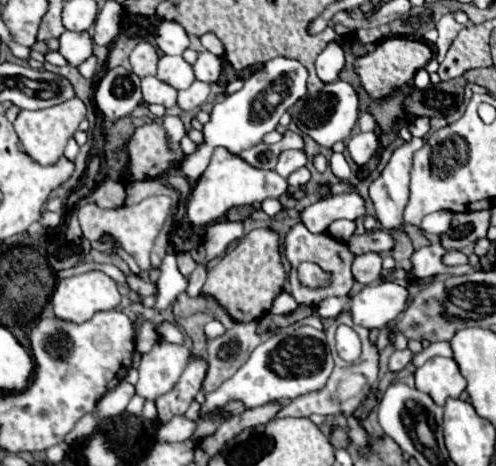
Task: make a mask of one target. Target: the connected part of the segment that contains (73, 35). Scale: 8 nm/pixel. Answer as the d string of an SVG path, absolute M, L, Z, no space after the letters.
M64 32L58 50L72 68L78 68L92 56L92 38L88 32Z

